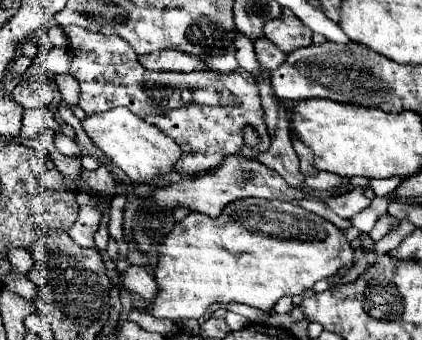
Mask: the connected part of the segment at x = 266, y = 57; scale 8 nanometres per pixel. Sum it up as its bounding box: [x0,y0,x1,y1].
[254,38,286,70]

